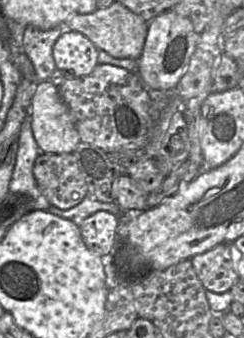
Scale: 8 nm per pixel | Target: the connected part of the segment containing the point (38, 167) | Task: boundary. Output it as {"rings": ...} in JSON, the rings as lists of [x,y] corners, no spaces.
{"rings":[[[43,153],[34,163],[33,174],[40,193],[62,210],[75,207],[88,194],[88,186],[73,153]]]}

